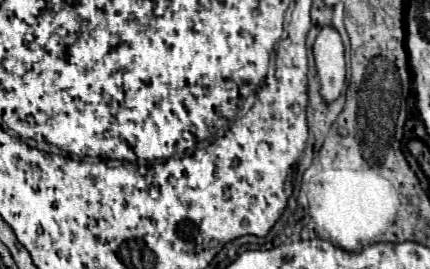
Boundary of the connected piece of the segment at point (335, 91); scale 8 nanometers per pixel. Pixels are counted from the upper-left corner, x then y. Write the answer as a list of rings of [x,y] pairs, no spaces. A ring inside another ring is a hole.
[[[326,26],[320,30],[314,42],[314,60],[322,86],[322,98],[332,102],[344,90],[344,44],[336,28]]]

